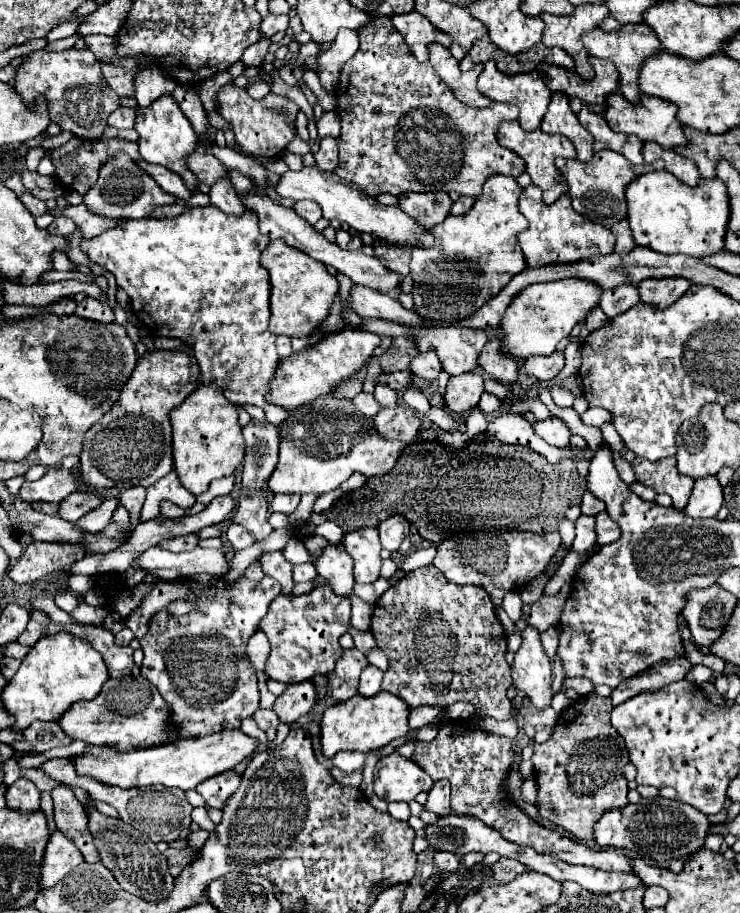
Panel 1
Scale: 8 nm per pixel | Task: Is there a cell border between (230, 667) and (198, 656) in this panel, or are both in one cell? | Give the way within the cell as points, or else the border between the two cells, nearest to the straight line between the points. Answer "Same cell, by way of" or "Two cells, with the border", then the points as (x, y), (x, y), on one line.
Same cell, by way of (214, 666)

